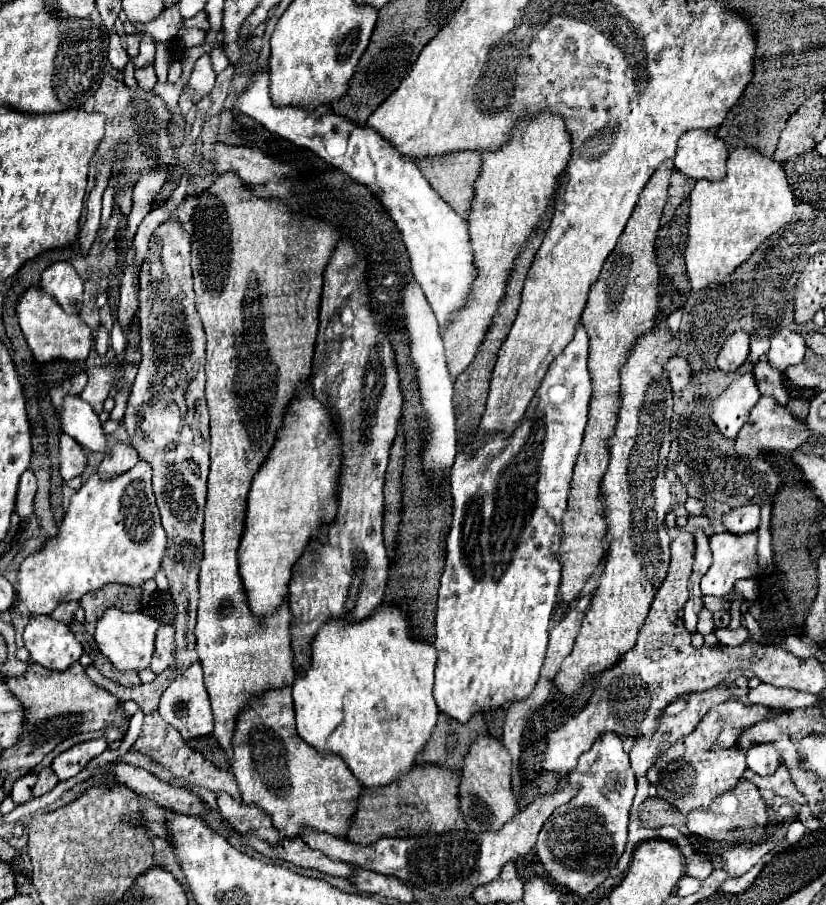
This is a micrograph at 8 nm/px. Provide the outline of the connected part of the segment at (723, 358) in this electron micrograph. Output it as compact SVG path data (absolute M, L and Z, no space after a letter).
M746 332L730 334L726 344L722 346L722 350L718 354L718 368L724 374L738 372L746 364L748 352L750 352L750 338L748 338L748 334Z

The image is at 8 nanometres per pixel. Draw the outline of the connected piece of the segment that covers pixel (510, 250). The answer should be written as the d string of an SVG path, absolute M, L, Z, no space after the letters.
M542 112L538 118L522 122L506 146L502 146L498 152L482 154L482 158L484 162L476 182L476 198L468 218L478 278L474 282L468 306L454 314L454 320L442 332L452 380L474 360L478 346L492 326L492 318L496 316L500 302L506 296L506 286L518 254L522 254L528 240L546 218L558 174L562 174L570 160L570 136L562 124L562 118Z

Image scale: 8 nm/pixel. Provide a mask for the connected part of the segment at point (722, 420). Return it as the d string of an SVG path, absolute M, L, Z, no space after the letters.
M740 370L734 376L734 382L710 404L710 418L724 438L728 440L738 438L758 398L760 392L754 386L752 372Z

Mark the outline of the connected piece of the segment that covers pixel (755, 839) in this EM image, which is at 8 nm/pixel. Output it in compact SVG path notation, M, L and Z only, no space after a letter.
M742 780L738 784L738 790L730 790L730 794L722 794L714 800L714 806L710 810L694 814L688 814L688 830L696 836L714 840L714 842L726 842L726 844L760 844L766 840L766 826L768 826L768 804L762 798L760 790L748 782Z

